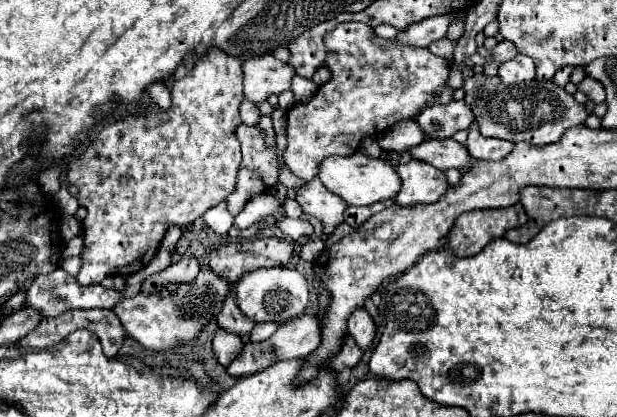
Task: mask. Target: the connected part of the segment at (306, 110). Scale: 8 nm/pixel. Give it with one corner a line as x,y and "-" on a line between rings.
341,23
325,37
325,43
329,47
325,65
331,71
331,79
317,89
309,103
297,103
287,111
289,145
285,149
285,165
293,171
293,175
297,175
303,181
311,181
317,175
321,159
331,155
353,155
359,151
363,137
375,139
397,121
411,119
413,115
417,115
427,105
425,101
431,97
435,89
443,91
435,103
449,103
453,93
453,89
443,85
449,77
447,59
437,57
427,49
419,47
391,45
387,49
381,49
373,45
373,29
369,29
365,23

